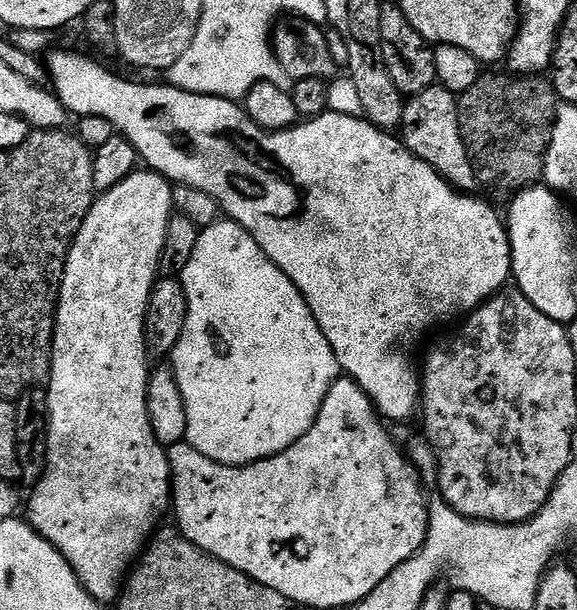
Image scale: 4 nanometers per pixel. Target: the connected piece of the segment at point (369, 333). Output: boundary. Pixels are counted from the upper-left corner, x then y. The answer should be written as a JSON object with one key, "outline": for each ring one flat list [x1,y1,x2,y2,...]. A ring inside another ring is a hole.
{"outline":[[58,49,49,58,45,58,44,64,48,70,48,81,53,92,61,101,67,114,75,118,87,117,88,115,100,115,112,123,115,130,121,136,126,137,137,151,139,158,146,161,151,170,159,173,171,183,187,185,188,187,200,187,200,191,208,191,212,199,218,201,219,210,229,220,235,221,244,231,256,239,256,243,272,259,288,279,304,295,324,339,332,347,332,351,338,360,339,370,350,380,355,381,370,397,375,409,387,422,410,421,419,416,420,402,422,399,422,383,420,380,420,365,410,352,418,345,418,340,429,329,442,325,446,317,454,316,461,318,471,311,483,305,497,293,507,288,506,280,512,277,510,268,510,236,506,234,506,222,486,201,481,201,478,195,463,193,447,183,443,177,424,159,420,159,393,132,377,129,372,122,361,116,349,117,346,113,334,113,327,111,318,117,303,120,291,129,281,129,270,133,261,129,246,113,245,108,239,102,229,101,223,97,209,97,203,93,189,93,175,85,163,83,163,85,137,85,134,81,125,81,117,77,110,69,101,65,101,60,85,57,82,53,69,53,66,49]]}

